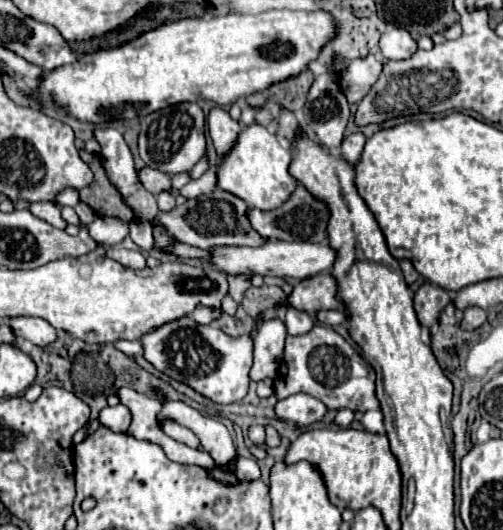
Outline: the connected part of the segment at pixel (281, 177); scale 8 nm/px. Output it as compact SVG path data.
M254 122L238 134L236 144L230 148L228 154L220 158L216 170L216 186L242 198L252 208L274 210L276 206L280 206L280 202L288 200L292 190L298 186L288 172L290 160L292 146L288 140L268 132L264 126Z

